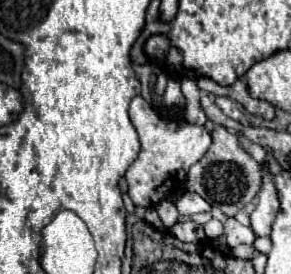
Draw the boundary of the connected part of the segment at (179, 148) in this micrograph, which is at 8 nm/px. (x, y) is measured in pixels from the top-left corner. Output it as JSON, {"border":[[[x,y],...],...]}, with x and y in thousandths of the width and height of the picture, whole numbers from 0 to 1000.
{"border":[[[485,350],[450,365],[443,431],[485,518],[485,555],[471,584],[430,628],[430,657],[443,679],[443,723],[457,730],[464,752],[526,759],[553,737],[560,715],[574,715],[595,693],[595,642],[601,642],[601,679],[622,679],[636,664],[649,606],[691,584],[698,562],[711,555],[725,526],[725,489],[711,482],[704,460],[663,460],[663,453],[615,460],[601,445],[553,438],[540,409]]]}

